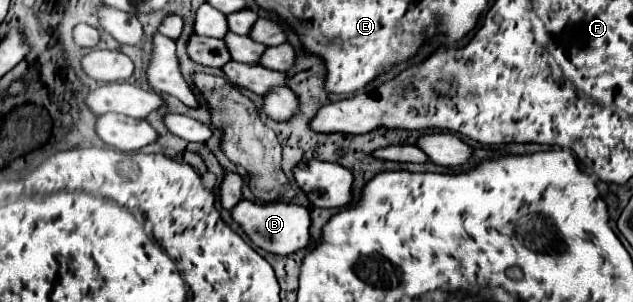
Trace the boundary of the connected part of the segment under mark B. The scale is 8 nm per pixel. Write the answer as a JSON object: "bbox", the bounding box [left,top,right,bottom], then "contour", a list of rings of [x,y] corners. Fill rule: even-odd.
{"bbox":[231,200,309,254],"contour":[[[241,200],[231,210],[233,220],[245,230],[245,234],[251,238],[251,242],[267,252],[273,254],[293,254],[309,244],[309,210],[299,204],[287,204],[287,202],[271,202],[271,204],[259,204],[253,200]]]}

